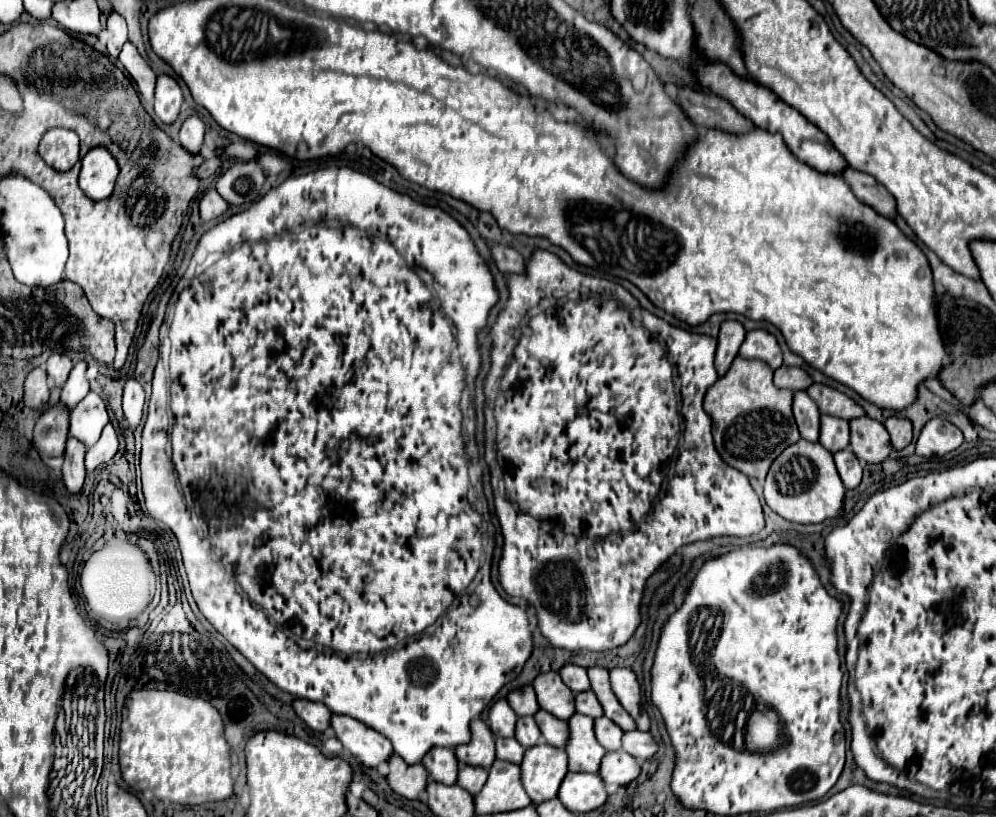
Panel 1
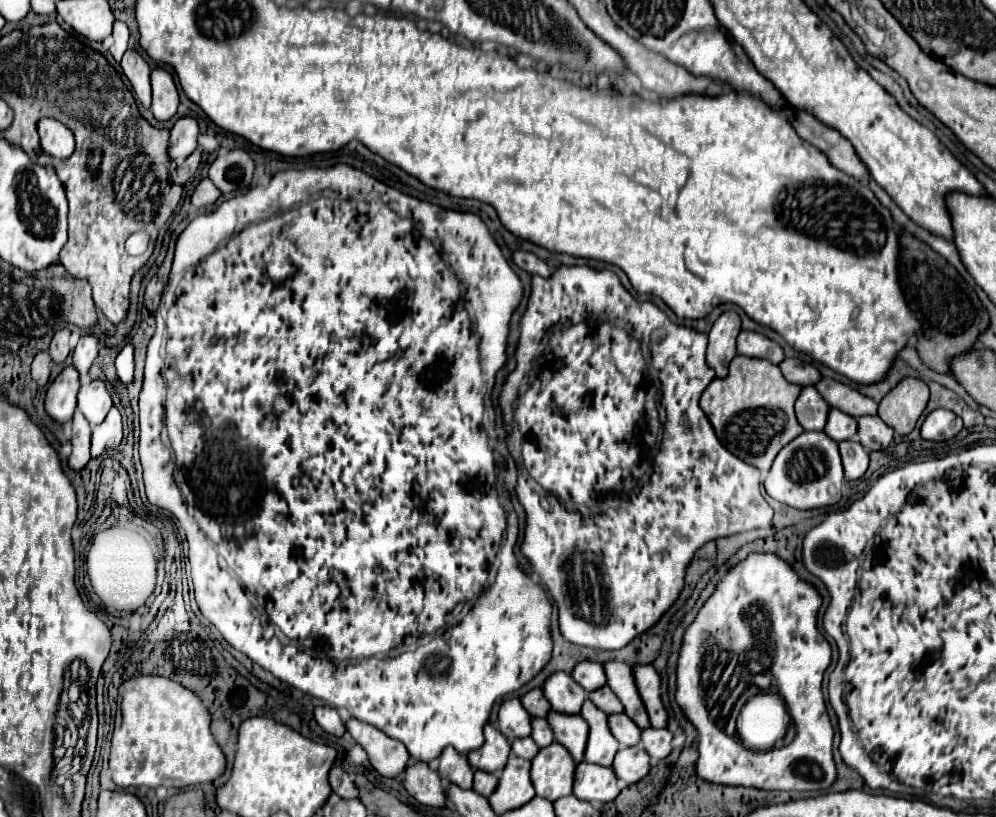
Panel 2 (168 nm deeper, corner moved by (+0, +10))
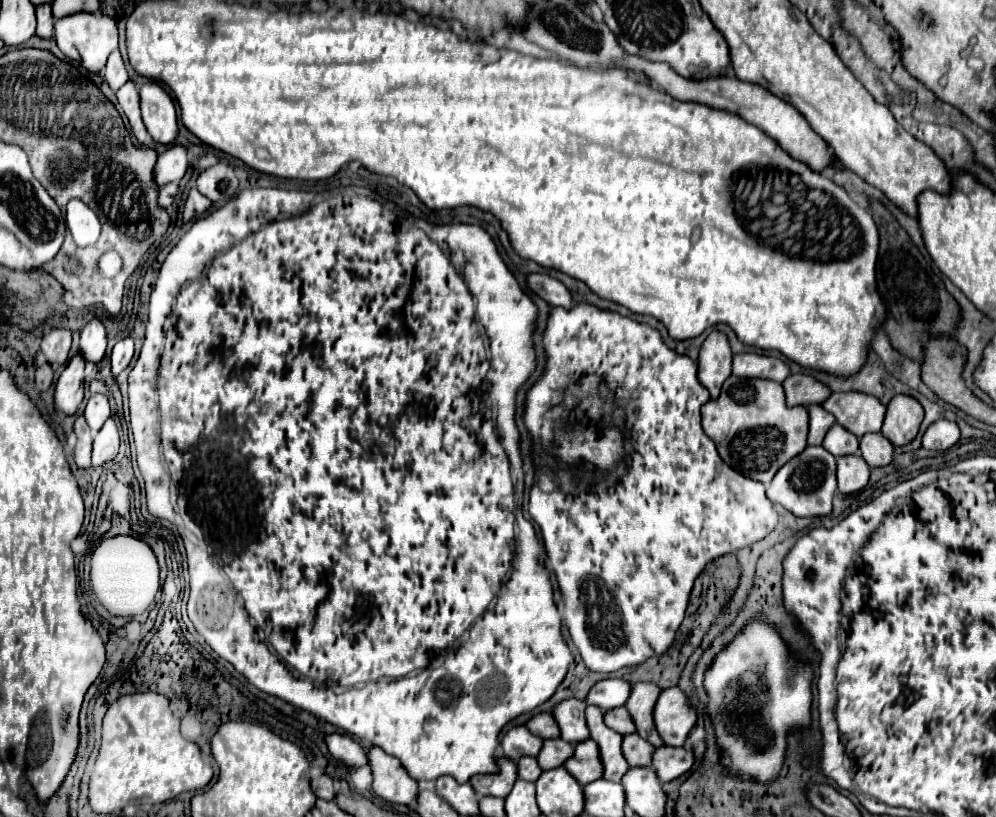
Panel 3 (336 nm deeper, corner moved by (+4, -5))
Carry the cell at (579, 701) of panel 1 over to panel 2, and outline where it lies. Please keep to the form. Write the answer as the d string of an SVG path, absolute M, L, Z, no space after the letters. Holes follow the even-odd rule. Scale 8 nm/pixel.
M604 687L604 689L596 689L590 693L590 699L592 703L602 709L604 713L612 715L612 713L622 713L624 711L624 705L620 705L620 699L616 697L616 693L612 693L610 687Z

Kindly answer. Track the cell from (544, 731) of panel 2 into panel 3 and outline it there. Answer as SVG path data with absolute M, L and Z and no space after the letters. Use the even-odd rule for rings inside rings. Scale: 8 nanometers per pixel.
M554 738L554 740L544 740L542 744L542 750L538 754L538 764L542 770L548 770L548 768L556 768L556 766L562 766L564 760L568 756L572 756L574 752L574 746L564 742L562 738Z

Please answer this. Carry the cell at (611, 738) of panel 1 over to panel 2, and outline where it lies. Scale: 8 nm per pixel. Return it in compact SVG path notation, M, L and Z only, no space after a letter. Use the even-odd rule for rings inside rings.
M616 713L608 717L608 725L612 735L618 739L620 747L632 747L640 743L640 733L642 729L626 715L626 713Z

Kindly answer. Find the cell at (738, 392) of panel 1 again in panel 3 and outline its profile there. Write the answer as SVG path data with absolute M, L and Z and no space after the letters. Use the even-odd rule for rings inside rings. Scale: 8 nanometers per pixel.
M730 376L722 386L722 394L702 406L702 428L730 468L770 484L774 474L806 448L808 412L804 406L788 408L778 382Z

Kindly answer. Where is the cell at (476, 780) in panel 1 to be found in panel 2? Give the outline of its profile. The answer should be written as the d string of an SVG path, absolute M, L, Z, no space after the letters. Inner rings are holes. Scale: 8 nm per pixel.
M476 771L474 773L474 791L488 797L488 793L492 793L492 789L496 789L496 781L498 781L498 775Z

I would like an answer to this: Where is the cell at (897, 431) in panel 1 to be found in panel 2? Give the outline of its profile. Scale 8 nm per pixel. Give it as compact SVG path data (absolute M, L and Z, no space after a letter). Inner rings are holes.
M906 377L896 385L896 389L892 389L880 401L878 415L896 433L908 435L916 427L916 421L926 409L928 399L930 399L928 385L922 379Z

